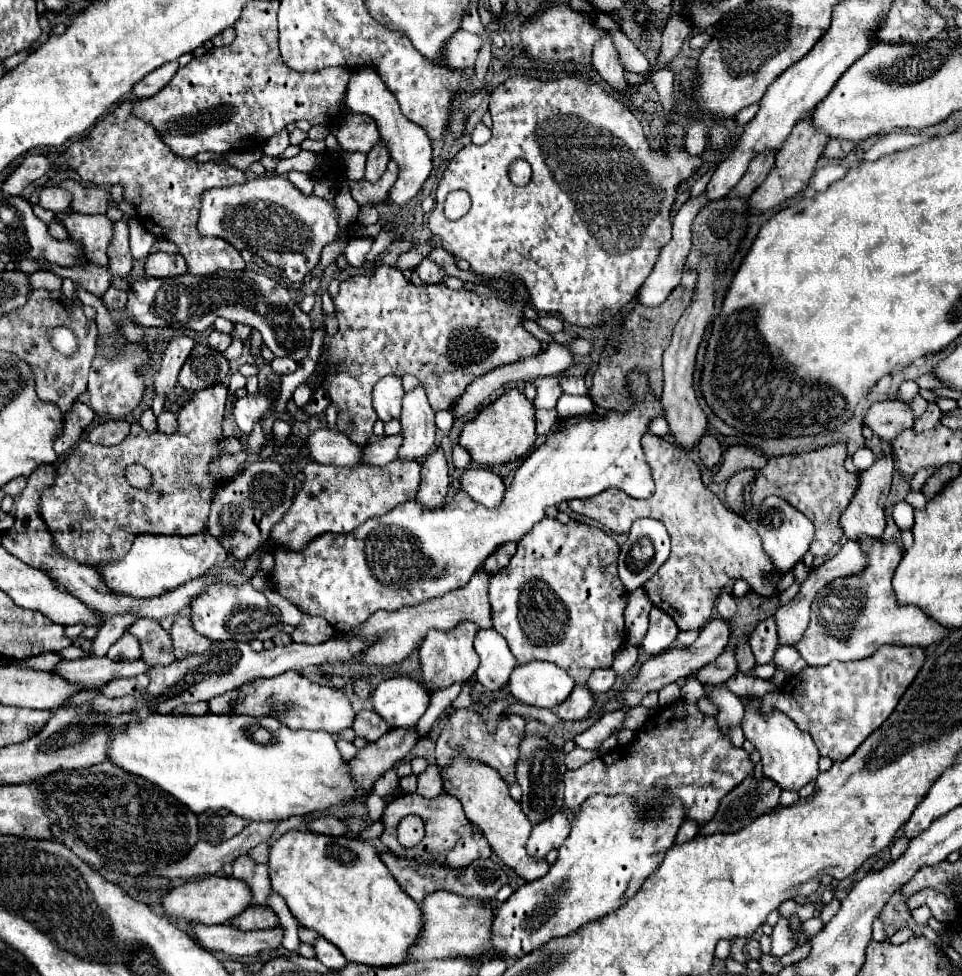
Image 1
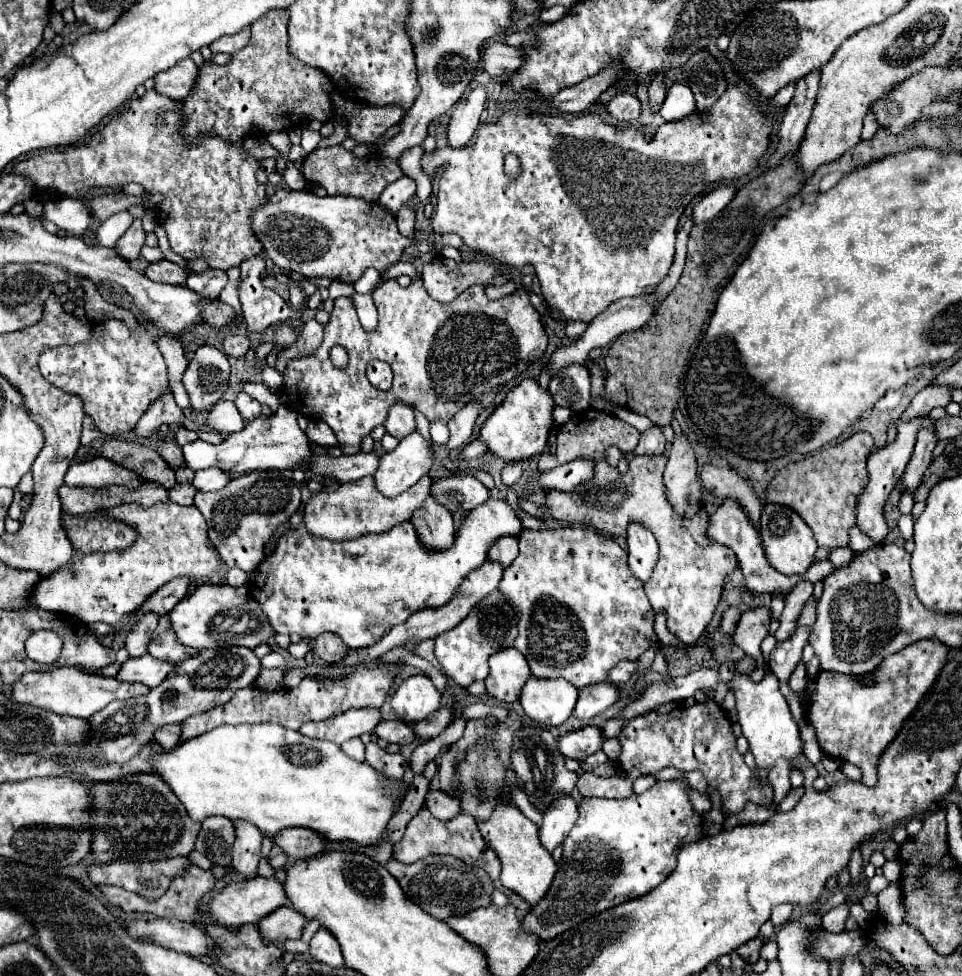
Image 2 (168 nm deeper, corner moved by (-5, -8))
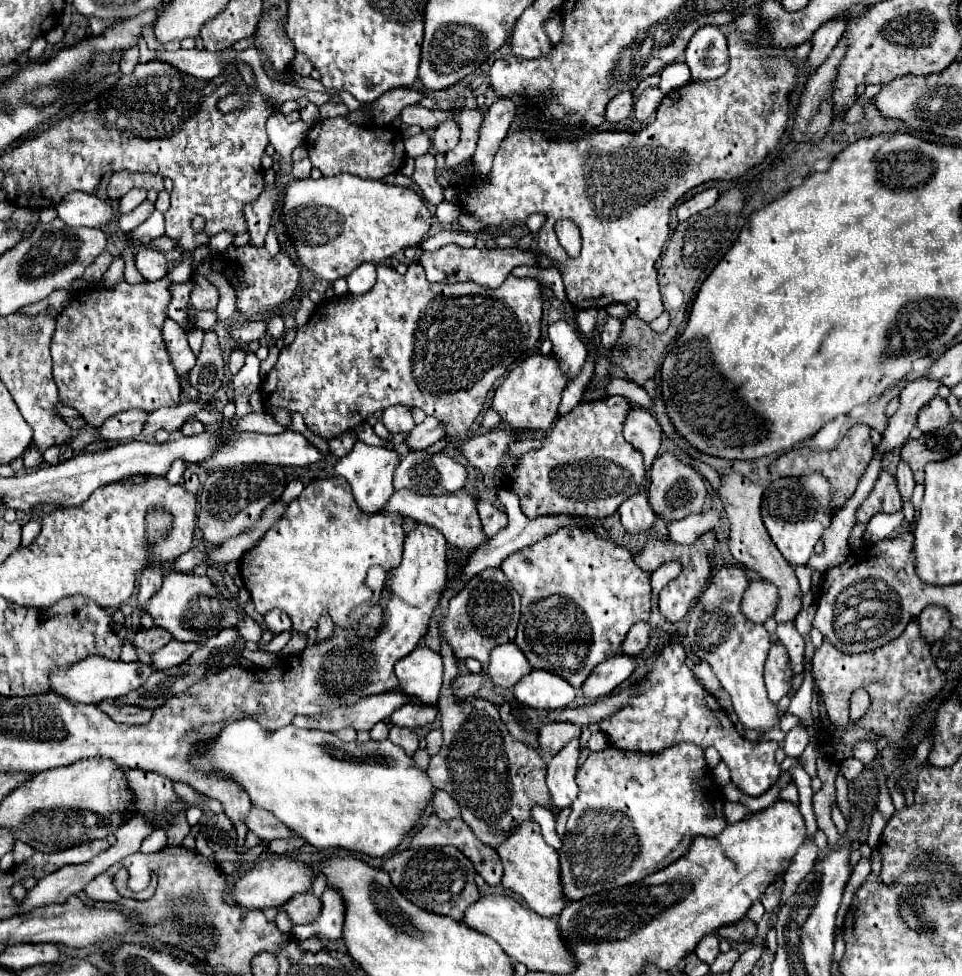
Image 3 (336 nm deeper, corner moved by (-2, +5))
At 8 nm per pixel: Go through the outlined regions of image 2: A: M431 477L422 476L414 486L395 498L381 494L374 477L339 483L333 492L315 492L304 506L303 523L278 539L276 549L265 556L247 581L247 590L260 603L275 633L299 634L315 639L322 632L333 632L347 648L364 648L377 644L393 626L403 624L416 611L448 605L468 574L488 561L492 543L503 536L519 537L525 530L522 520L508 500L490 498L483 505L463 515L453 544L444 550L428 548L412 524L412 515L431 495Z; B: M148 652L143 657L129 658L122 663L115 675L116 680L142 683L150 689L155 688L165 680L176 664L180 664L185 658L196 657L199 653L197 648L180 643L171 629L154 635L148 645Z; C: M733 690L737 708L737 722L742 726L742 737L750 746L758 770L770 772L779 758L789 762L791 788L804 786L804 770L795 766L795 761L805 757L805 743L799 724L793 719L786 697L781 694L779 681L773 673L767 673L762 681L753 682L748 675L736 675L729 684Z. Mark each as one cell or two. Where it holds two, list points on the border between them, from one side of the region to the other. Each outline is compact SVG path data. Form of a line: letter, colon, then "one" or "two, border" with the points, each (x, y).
A: two, border (410, 521), (402, 521), (385, 531), (341, 541), (311, 535), (303, 522)
B: two, border (149, 654), (157, 659), (170, 661), (175, 664)
C: one

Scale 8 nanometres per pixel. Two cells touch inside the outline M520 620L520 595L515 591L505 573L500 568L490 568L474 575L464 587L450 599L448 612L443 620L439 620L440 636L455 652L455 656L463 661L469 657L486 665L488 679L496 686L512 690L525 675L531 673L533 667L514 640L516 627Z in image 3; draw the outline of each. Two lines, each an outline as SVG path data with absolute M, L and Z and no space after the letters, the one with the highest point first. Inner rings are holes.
M490 568L474 575L464 587L450 599L448 612L443 620L439 620L440 636L455 652L455 656L463 661L469 657L483 665L489 662L490 654L497 645L514 642L516 627L520 620L520 595L515 591L505 573L500 568Z
M515 642L497 645L490 654L486 665L488 679L496 686L512 690L533 667Z

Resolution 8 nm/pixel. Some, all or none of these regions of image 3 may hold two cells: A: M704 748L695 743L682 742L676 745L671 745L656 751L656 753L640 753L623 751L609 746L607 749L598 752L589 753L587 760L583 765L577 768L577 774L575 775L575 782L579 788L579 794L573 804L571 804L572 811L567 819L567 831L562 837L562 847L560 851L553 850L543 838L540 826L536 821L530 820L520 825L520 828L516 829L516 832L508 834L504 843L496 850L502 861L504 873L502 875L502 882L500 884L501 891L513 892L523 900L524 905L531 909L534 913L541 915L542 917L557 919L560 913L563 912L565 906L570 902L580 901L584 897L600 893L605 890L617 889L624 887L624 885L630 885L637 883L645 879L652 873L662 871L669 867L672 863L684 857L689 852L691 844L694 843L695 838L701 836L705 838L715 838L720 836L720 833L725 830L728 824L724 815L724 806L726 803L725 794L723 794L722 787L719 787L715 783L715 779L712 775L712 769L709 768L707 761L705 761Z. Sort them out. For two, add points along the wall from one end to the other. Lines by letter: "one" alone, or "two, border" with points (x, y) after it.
A: two, border (558, 852), (562, 892), (569, 902)

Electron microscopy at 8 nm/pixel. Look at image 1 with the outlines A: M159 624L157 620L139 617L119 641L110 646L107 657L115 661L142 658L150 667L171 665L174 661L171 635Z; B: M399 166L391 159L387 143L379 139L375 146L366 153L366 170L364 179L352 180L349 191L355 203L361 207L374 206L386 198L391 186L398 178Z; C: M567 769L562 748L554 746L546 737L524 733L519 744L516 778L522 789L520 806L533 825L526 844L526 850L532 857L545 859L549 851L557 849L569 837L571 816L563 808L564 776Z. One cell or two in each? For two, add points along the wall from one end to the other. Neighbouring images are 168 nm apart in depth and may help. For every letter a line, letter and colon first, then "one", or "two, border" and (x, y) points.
A: two, border (127, 632), (132, 633), (138, 640), (142, 657)
B: two, border (391, 159), (384, 172), (374, 182), (363, 179)
C: two, border (562, 808), (552, 816), (533, 825)

